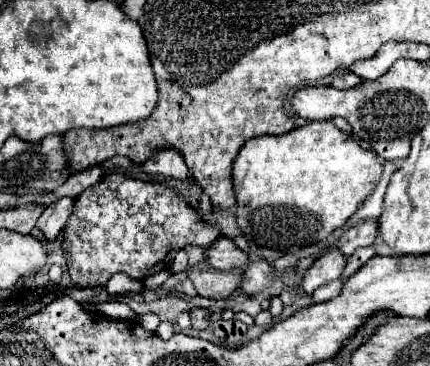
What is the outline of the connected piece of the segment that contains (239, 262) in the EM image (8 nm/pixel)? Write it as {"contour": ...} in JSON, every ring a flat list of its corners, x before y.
{"contour":[[219,237,209,249,207,263,217,271,231,271,249,265,249,255,241,251,231,239]]}

